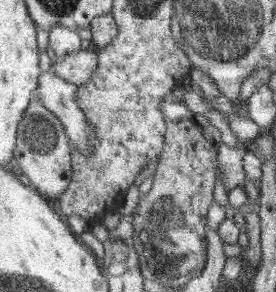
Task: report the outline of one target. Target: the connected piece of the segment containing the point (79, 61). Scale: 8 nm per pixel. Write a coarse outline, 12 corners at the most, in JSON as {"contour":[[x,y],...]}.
{"contour":[[96,47],[59,57],[50,70],[76,85],[100,67]]}

